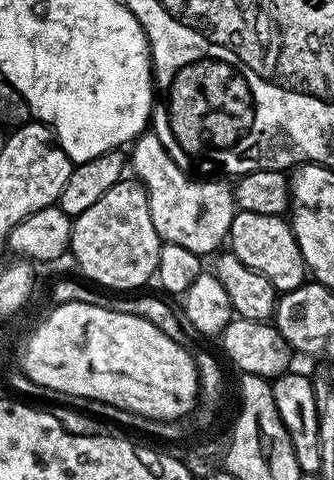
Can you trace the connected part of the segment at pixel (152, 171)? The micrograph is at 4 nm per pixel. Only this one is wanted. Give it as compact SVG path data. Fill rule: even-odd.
M156 135L139 136L132 151L133 175L148 194L152 226L156 226L158 237L167 244L184 246L184 250L192 250L203 258L209 257L209 252L217 253L227 243L236 211L233 187L229 183L221 184L218 178L195 178L187 169L176 166Z

